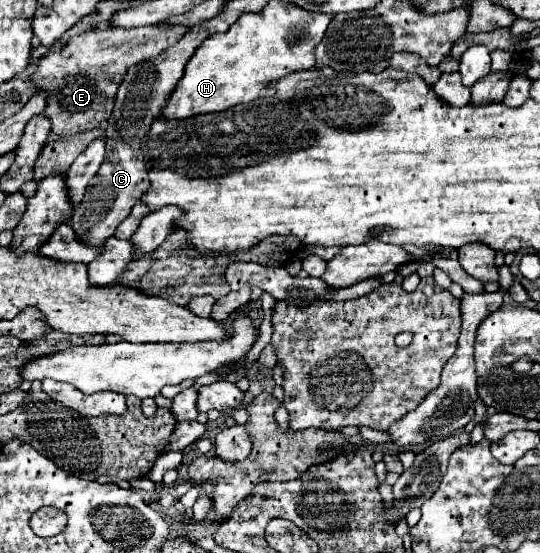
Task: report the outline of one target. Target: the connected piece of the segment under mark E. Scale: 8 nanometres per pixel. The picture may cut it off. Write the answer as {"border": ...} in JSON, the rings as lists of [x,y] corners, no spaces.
{"border":[[[144,26],[144,28],[104,28],[72,36],[58,52],[40,58],[38,68],[30,76],[32,84],[46,92],[44,116],[52,122],[52,132],[72,136],[76,132],[98,128],[112,114],[116,90],[126,70],[142,60],[156,58],[162,50],[174,46],[184,36],[184,26]]]}

